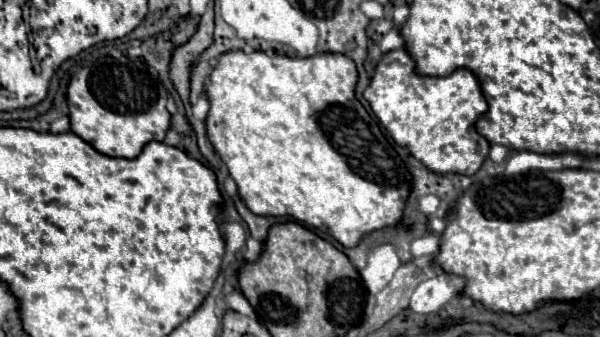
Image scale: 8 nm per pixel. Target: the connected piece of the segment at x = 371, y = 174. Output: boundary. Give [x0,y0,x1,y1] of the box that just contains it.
[206,51,412,247]

